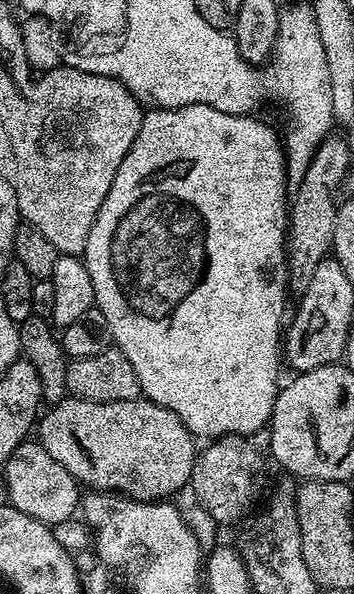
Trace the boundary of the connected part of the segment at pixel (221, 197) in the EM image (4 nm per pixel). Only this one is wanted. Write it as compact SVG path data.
M193 104L183 108L156 108L151 107L142 117L142 125L136 134L136 142L124 154L124 162L120 162L120 170L116 170L116 178L112 178L112 186L96 214L96 222L92 222L92 230L88 230L88 242L84 259L88 274L92 274L92 290L94 291L95 305L104 314L104 322L110 328L110 339L132 362L132 370L136 370L136 378L142 387L142 396L152 401L154 404L164 406L164 410L172 410L184 426L188 428L195 438L208 436L207 438L217 438L228 435L253 437L263 431L269 425L270 415L274 409L274 403L280 391L278 384L278 360L280 364L280 345L284 340L284 320L282 315L286 312L286 296L288 297L288 269L286 266L286 238L288 235L288 188L286 192L286 168L288 172L288 161L284 151L283 141L279 138L268 125L262 120L257 120L257 115L247 114L237 116L236 114L224 114L224 110L212 110L212 106L203 104Z

